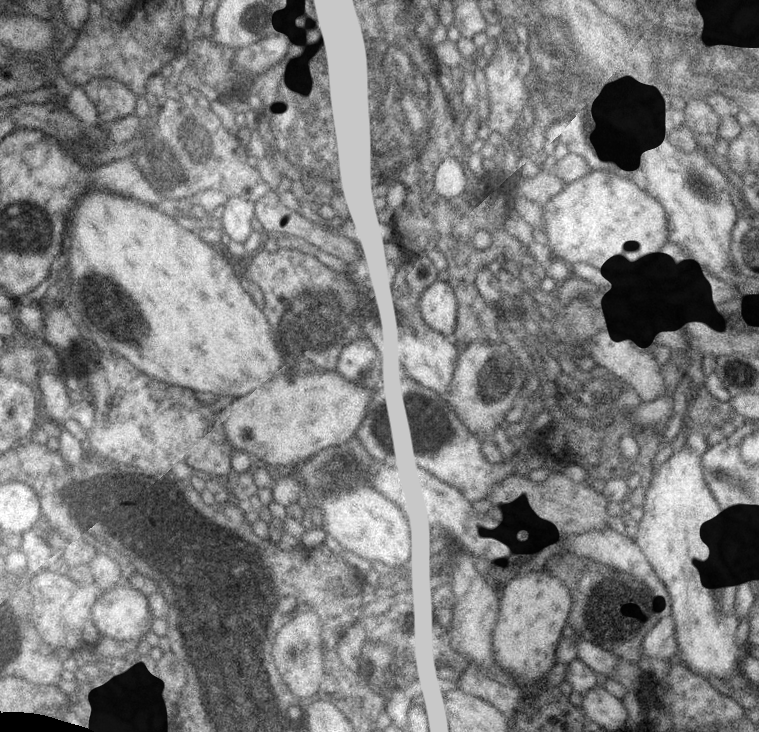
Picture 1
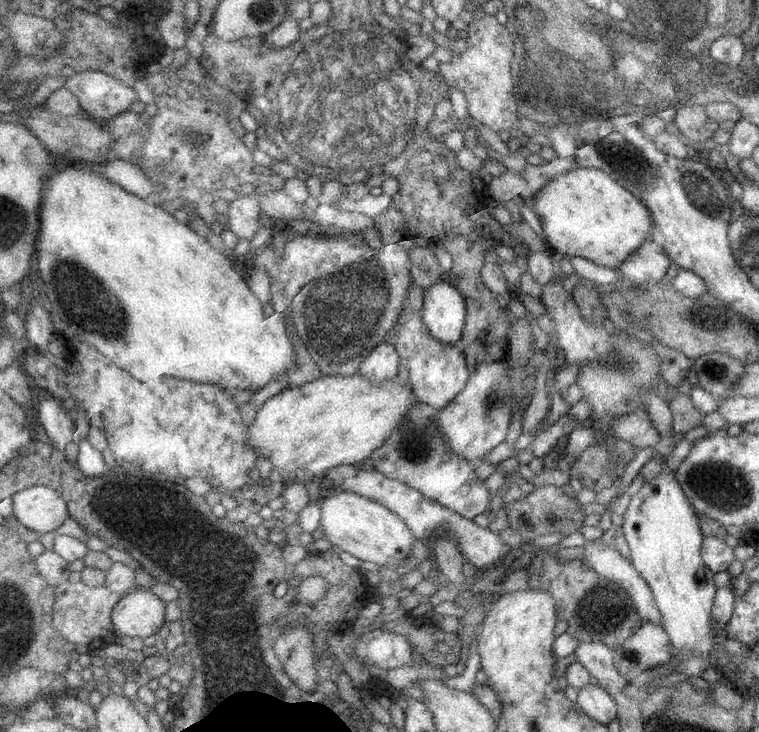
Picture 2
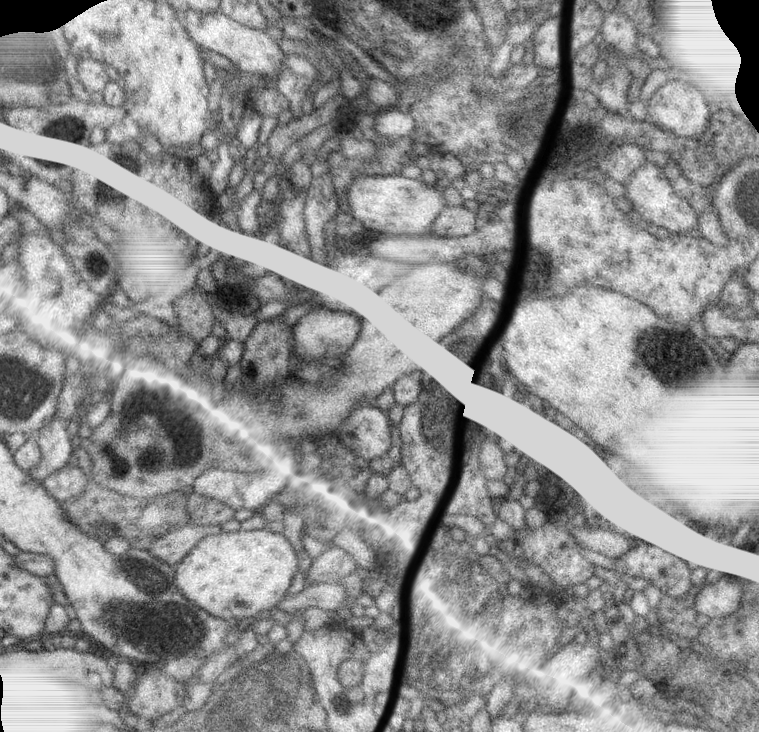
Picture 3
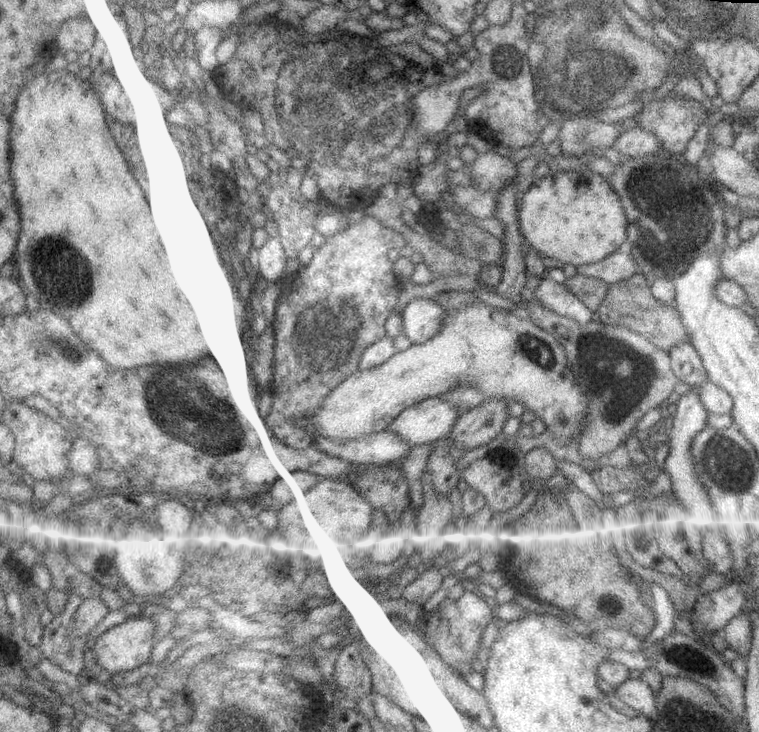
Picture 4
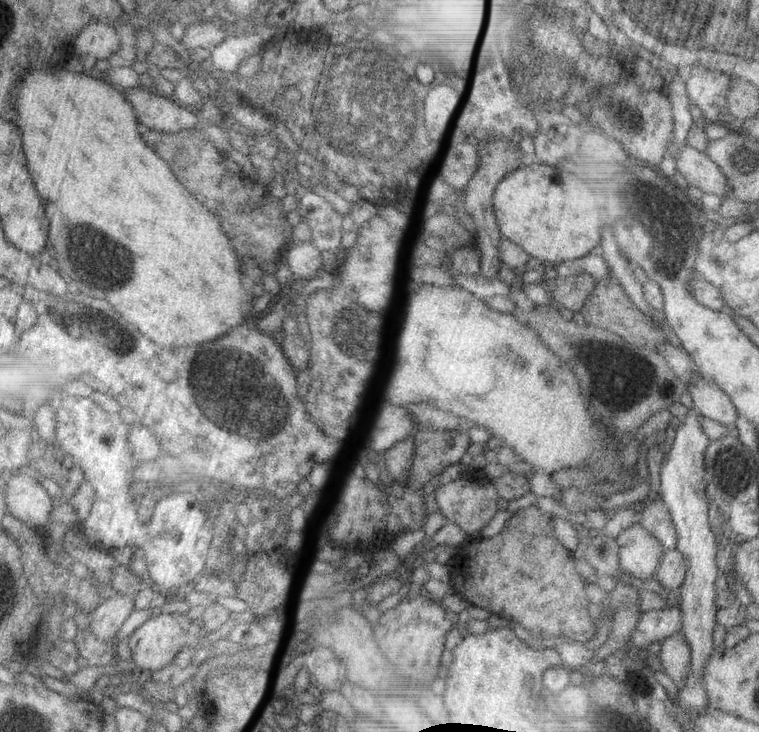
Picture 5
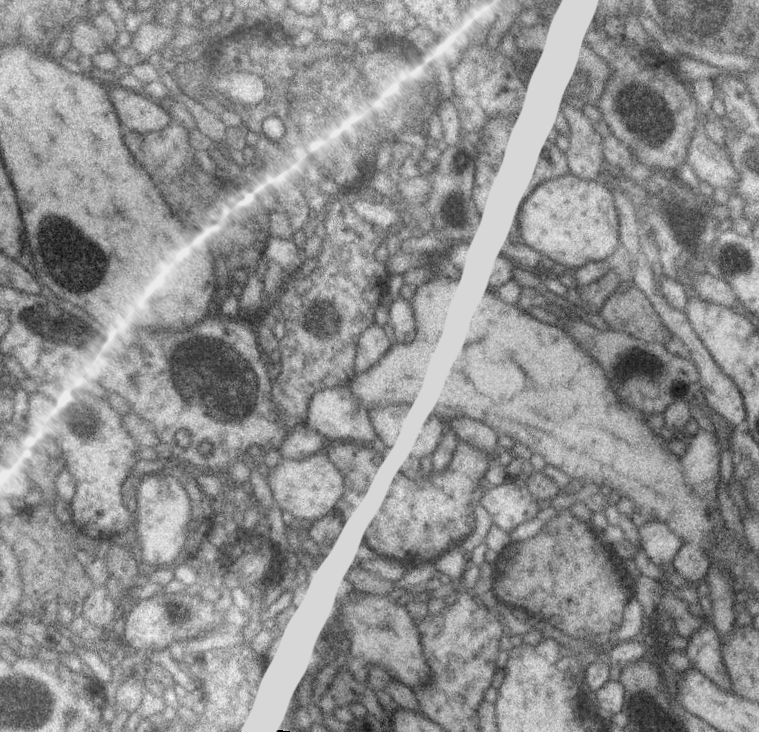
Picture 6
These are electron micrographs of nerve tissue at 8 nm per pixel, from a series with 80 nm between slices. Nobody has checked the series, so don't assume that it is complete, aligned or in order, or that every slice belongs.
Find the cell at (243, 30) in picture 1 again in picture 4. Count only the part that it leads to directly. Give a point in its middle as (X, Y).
(217, 14)

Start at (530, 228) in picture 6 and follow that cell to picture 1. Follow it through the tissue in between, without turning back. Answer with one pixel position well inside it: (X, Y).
(604, 221)

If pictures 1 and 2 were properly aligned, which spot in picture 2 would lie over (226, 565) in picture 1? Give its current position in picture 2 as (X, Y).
(233, 568)

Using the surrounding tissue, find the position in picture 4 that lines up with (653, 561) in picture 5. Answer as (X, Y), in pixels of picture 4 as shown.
(690, 547)

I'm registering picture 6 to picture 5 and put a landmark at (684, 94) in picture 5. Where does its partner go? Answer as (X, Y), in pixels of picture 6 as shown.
(710, 94)

